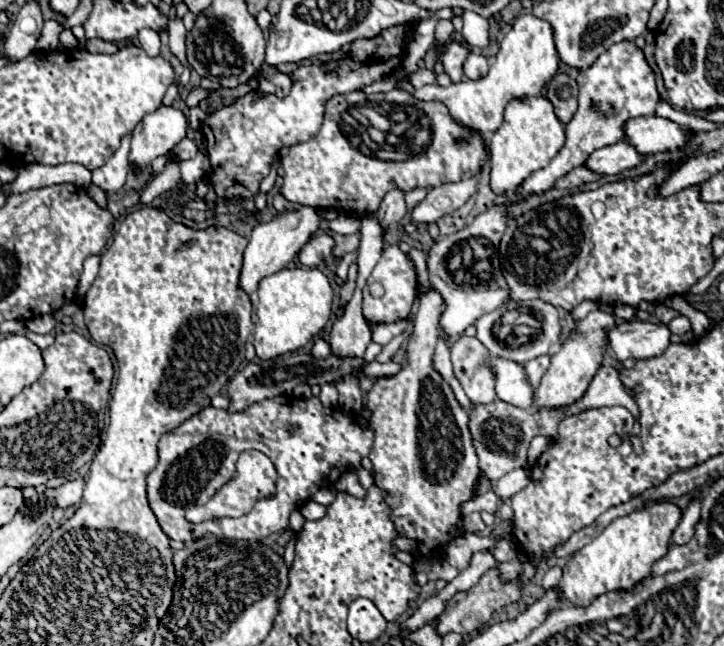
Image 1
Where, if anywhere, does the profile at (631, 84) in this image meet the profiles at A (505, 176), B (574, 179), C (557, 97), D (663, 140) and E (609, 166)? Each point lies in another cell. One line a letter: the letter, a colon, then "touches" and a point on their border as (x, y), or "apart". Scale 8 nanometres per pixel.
A: touches (548, 163)
B: touches (566, 174)
C: touches (576, 100)
D: touches (633, 118)
E: touches (601, 147)

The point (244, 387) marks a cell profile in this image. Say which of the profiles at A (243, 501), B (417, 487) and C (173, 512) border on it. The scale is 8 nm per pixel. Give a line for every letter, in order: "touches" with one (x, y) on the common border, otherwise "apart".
A: apart
B: touches (372, 386)
C: touches (258, 402)

